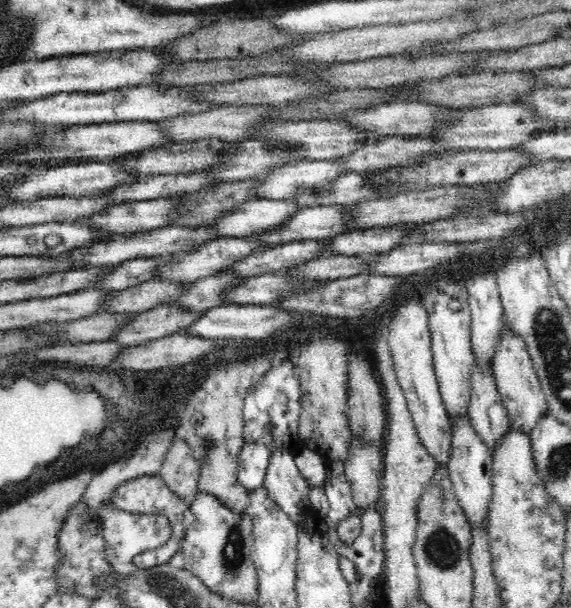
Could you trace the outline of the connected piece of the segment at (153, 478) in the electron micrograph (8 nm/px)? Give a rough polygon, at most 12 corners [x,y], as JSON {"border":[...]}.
{"border":[[158,474],[124,481],[110,503],[134,514],[159,514],[172,534],[163,547],[137,556],[139,569],[160,566],[180,551],[190,504]]}

